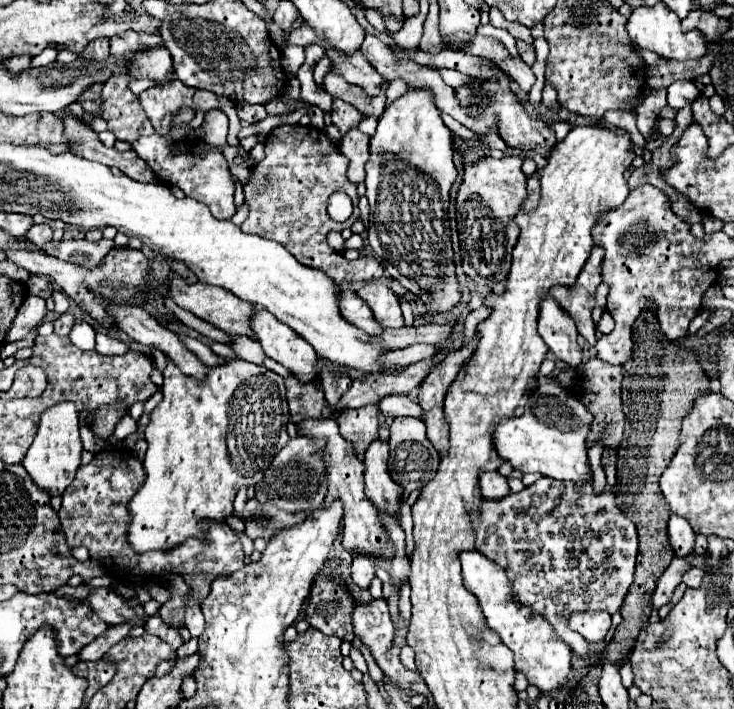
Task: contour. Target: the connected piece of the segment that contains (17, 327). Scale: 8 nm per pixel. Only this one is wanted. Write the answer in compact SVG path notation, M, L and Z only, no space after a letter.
M28 295L26 301L22 303L22 307L18 309L18 315L12 323L12 329L6 335L6 341L18 341L24 339L26 335L30 335L42 321L46 315L46 303L42 297L34 297Z

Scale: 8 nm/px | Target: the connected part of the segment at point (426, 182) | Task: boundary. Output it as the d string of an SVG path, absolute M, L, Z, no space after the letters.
M408 89L402 97L392 101L378 119L378 129L370 137L370 161L366 163L366 197L370 201L368 243L376 257L384 261L386 271L396 277L404 289L418 295L430 311L440 313L450 311L460 301L448 227L448 193L456 179L452 153L452 131L442 121L432 91Z

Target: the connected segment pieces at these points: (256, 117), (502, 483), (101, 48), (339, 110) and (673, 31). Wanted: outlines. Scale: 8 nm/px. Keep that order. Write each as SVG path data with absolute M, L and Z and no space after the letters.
M238 103L236 111L238 111L238 117L242 121L248 121L248 123L258 123L268 115L264 111L264 105L242 105L242 103Z
M496 471L482 473L480 491L482 491L482 497L486 497L486 499L500 499L500 497L506 497L510 493L506 477L502 477Z
M98 37L98 41L90 41L90 45L86 45L86 49L80 57L82 59L92 59L92 61L98 61L98 63L106 63L109 55L109 40L106 37Z
M334 97L334 105L332 105L332 113L330 115L332 115L332 123L340 129L342 135L350 127L358 125L360 119L362 119L362 113L354 105L350 105L350 103L346 103L346 101L338 99L338 97Z
M658 1L658 5L652 5L652 7L640 5L638 9L632 9L632 15L628 17L626 31L628 31L628 35L636 47L654 51L666 59L676 59L676 61L700 59L706 53L702 33L698 33L698 31L686 31L684 33L680 29L680 17L672 9L666 9L666 5L662 5L660 1Z

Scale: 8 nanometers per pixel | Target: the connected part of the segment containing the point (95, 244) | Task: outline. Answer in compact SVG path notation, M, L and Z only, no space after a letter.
M100 239L100 241L60 241L60 243L48 243L44 247L38 247L62 261L74 263L78 267L86 267L86 269L94 269L98 267L104 257L110 253L110 249L114 247L114 243L110 239Z

